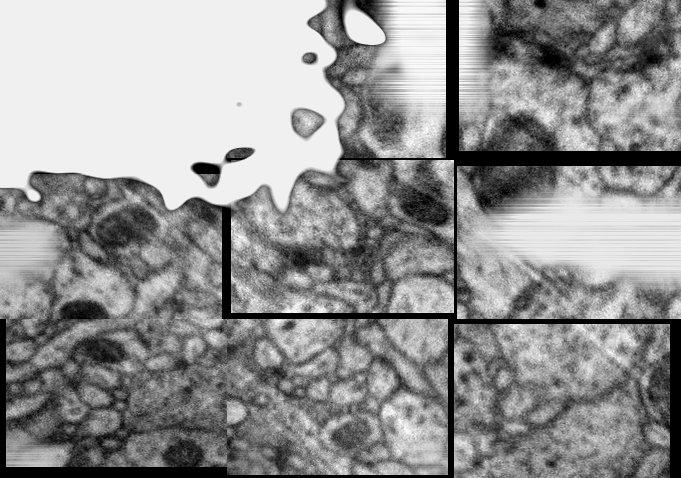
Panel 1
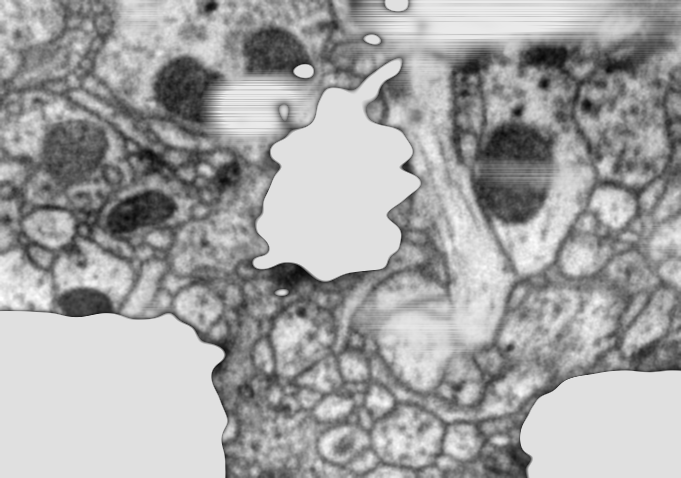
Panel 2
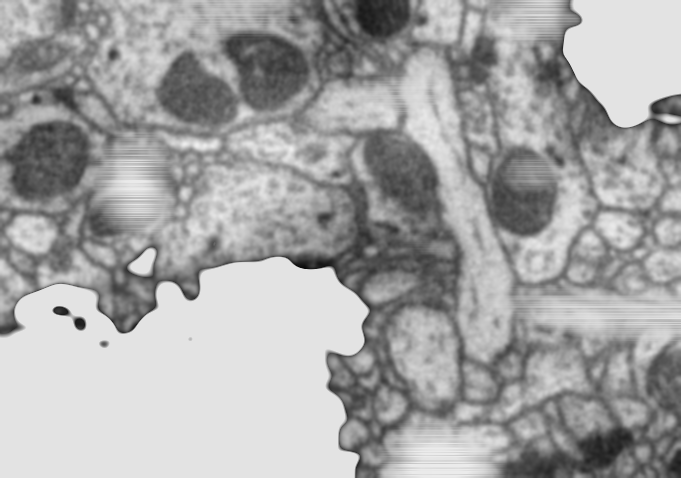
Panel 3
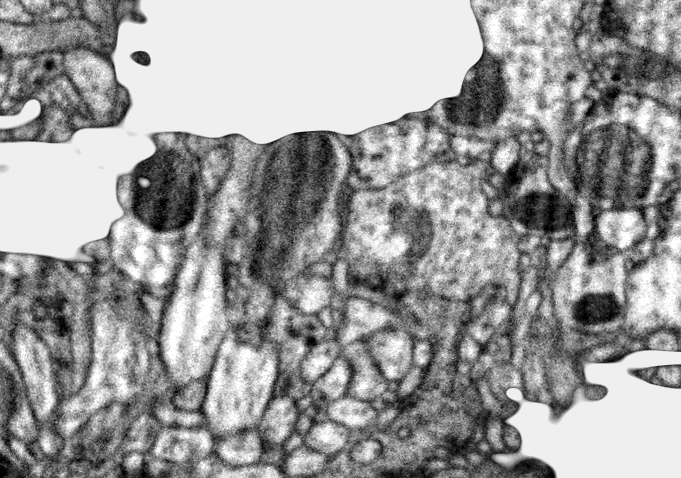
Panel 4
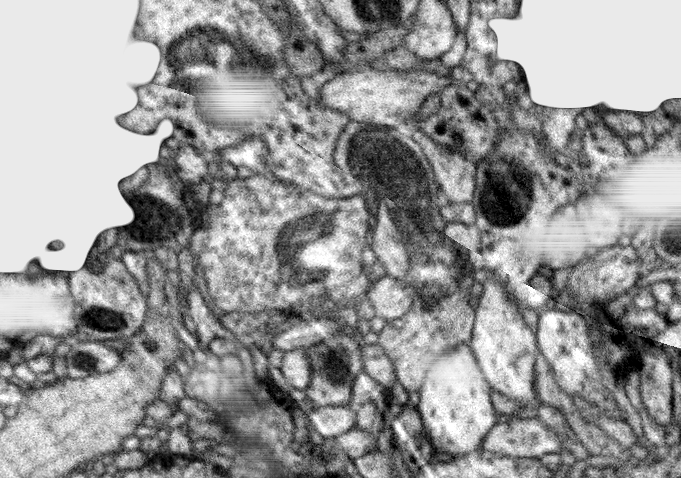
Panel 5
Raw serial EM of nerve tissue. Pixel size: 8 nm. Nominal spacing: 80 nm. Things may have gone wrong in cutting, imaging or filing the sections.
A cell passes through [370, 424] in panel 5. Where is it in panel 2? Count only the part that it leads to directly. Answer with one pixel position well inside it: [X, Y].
[323, 376]

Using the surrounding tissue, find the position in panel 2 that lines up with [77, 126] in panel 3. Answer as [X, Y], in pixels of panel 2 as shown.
[90, 125]

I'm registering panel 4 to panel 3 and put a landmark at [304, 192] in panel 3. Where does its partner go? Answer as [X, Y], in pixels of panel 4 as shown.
[391, 196]

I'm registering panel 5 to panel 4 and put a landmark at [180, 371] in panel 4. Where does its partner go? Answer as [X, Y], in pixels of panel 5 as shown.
[511, 373]

